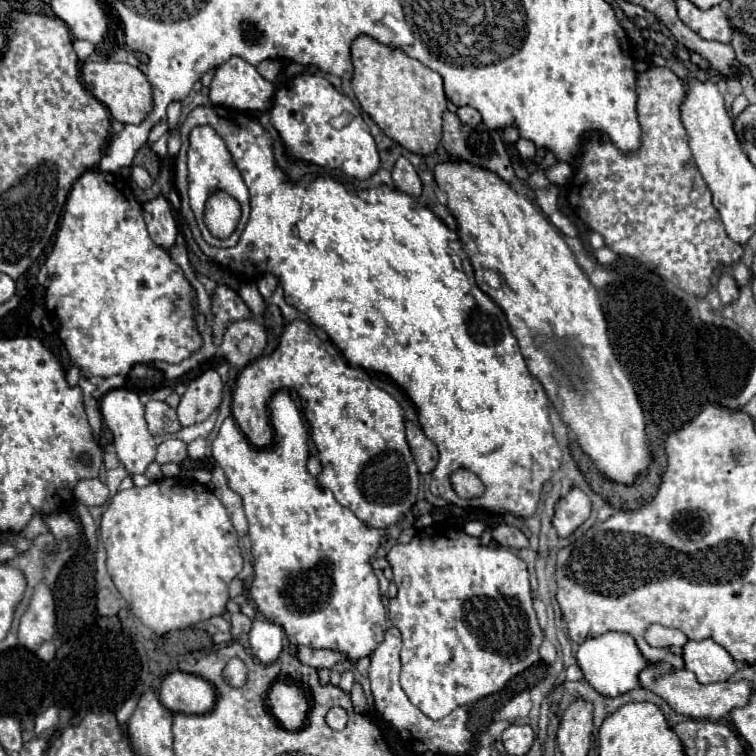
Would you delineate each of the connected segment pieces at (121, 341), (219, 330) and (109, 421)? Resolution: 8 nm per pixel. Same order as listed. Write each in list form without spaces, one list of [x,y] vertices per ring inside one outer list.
[[[87,171],[85,175],[81,175],[73,189],[71,195],[65,203],[65,213],[63,213],[63,221],[61,227],[57,231],[57,239],[53,245],[51,255],[45,261],[45,267],[49,271],[49,287],[47,287],[47,313],[49,313],[49,321],[55,327],[55,331],[61,333],[61,341],[65,343],[69,357],[71,357],[71,365],[81,369],[83,377],[111,377],[111,375],[127,375],[135,365],[139,363],[149,363],[149,361],[165,361],[165,363],[181,363],[183,359],[187,359],[193,351],[197,351],[201,347],[201,335],[195,329],[195,317],[193,317],[193,301],[195,301],[195,291],[191,291],[191,285],[187,283],[187,279],[183,279],[183,271],[179,271],[179,265],[167,255],[167,251],[159,245],[155,245],[147,233],[145,221],[143,221],[143,211],[141,205],[137,203],[137,199],[133,197],[129,185],[119,179],[117,175],[111,173],[99,173],[99,171]]]
[[[219,285],[213,293],[213,315],[213,341],[216,345],[221,343],[231,321],[251,317],[249,307],[243,303],[243,299],[239,299],[239,295],[225,285]]]
[[[125,388],[109,391],[99,401],[99,409],[101,409],[105,425],[113,433],[113,445],[115,445],[115,453],[117,453],[119,463],[129,471],[129,475],[145,473],[147,465],[151,461],[155,461],[155,441],[153,441],[153,435],[147,429],[147,423],[145,423],[145,417],[143,417],[145,407],[143,407],[139,395]]]

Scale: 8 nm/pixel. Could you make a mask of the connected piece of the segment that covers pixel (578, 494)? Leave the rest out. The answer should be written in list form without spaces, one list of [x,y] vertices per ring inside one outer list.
[[[573,487],[565,495],[565,499],[559,499],[557,503],[553,527],[557,529],[559,537],[569,537],[581,523],[585,523],[589,513],[591,513],[589,497],[581,489]]]

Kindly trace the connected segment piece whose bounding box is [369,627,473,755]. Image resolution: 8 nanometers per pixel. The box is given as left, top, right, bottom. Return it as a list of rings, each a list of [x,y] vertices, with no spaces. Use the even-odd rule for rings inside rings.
[[[391,627],[385,633],[385,641],[373,651],[371,655],[371,665],[369,665],[369,683],[371,683],[371,695],[373,695],[373,705],[381,713],[385,721],[389,721],[405,741],[405,745],[413,753],[445,753],[445,755],[463,755],[471,749],[473,745],[473,735],[465,727],[467,723],[467,709],[459,707],[451,711],[447,717],[433,721],[427,715],[423,715],[405,695],[405,691],[399,685],[399,653],[401,653],[401,633]]]

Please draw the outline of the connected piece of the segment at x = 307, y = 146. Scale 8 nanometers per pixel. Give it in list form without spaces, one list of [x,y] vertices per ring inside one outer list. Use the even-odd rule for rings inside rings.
[[[309,73],[291,77],[275,93],[269,115],[271,125],[279,131],[287,159],[307,161],[329,169],[341,169],[345,175],[361,181],[377,173],[379,153],[367,125],[363,123],[351,99],[339,93],[327,79]],[[343,115],[349,115],[349,123],[345,127]]]

